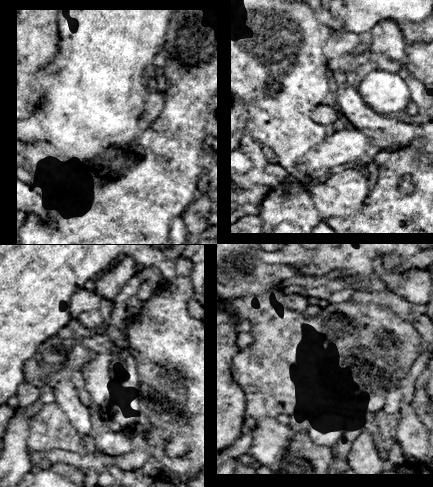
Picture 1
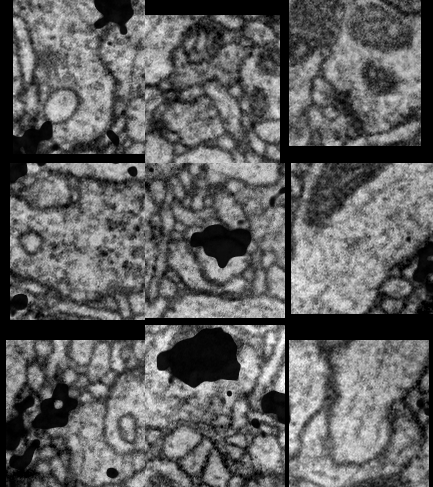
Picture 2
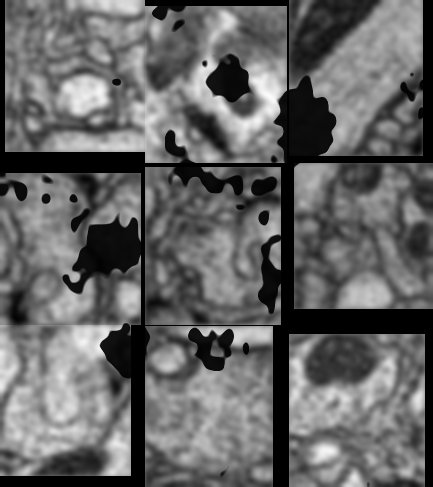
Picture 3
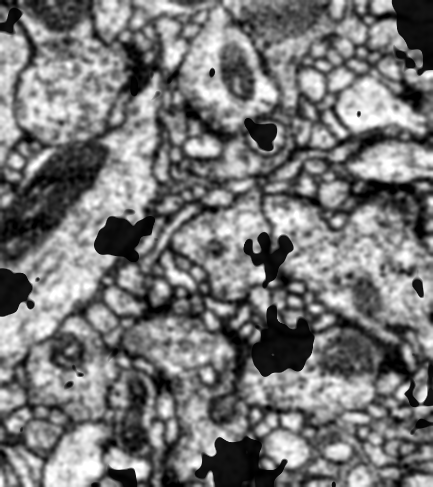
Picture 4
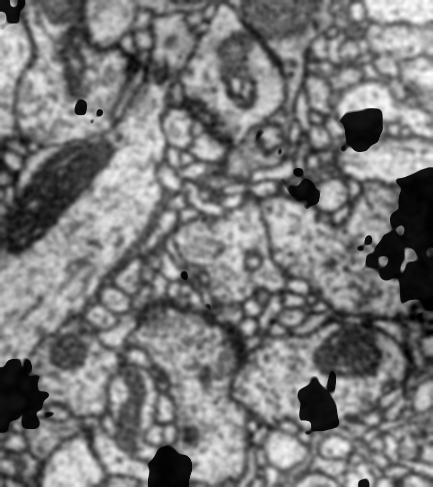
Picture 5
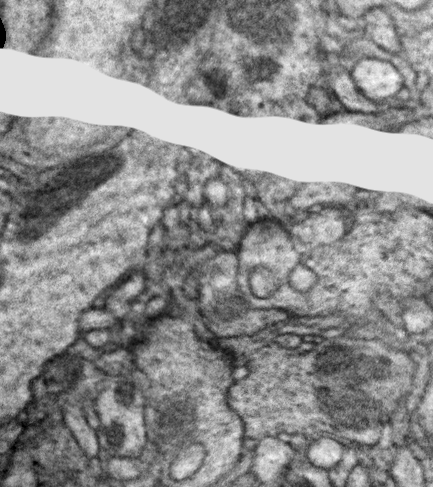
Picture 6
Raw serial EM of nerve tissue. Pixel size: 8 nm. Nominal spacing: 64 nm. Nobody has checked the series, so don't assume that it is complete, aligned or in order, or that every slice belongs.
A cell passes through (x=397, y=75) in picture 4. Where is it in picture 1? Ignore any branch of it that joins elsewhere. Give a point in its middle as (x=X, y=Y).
(x=387, y=38)

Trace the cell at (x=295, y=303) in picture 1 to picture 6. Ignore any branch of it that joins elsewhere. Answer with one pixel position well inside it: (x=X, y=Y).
(x=287, y=341)

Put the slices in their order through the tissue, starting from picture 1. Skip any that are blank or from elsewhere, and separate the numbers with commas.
1, 6, 2, 3, 5, 4

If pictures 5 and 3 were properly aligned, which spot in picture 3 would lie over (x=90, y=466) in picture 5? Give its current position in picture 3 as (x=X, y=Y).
(x=384, y=288)

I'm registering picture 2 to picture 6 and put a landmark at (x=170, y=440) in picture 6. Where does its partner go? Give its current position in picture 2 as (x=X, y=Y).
(x=46, y=82)

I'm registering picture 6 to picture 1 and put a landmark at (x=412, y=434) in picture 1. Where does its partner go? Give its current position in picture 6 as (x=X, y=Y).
(x=407, y=470)

